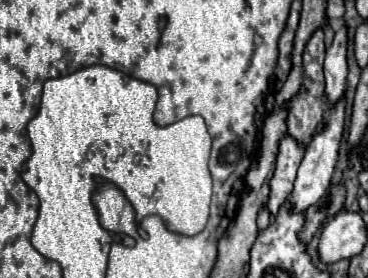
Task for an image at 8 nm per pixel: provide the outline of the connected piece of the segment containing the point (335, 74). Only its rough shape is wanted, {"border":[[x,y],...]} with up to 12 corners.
{"border":[[347,26],[325,56],[327,100],[335,104],[347,80]]}

